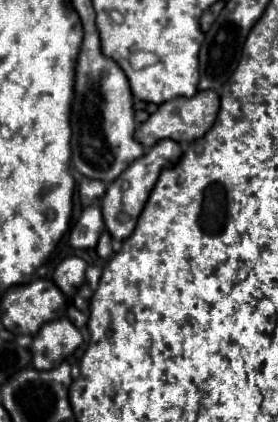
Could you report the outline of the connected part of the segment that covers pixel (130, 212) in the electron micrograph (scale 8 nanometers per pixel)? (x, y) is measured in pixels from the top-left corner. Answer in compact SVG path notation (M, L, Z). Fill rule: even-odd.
M165 139L165 141L159 141L157 145L153 145L153 149L149 149L145 155L141 155L139 159L135 159L123 173L121 177L117 177L105 191L103 199L101 199L101 211L103 211L103 221L105 221L105 227L107 231L111 233L111 237L115 241L123 241L127 239L133 229L135 229L135 223L137 223L137 217L141 215L141 209L145 207L145 201L161 173L163 167L171 165L173 161L177 163L177 159L181 157L181 147L171 141L171 139Z

